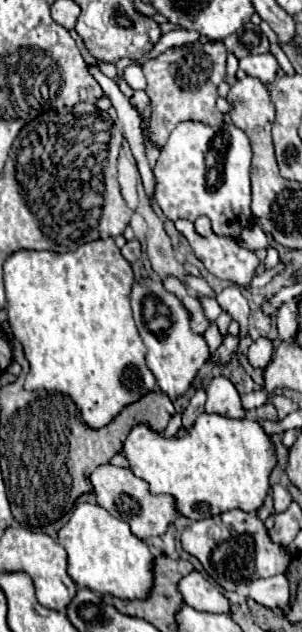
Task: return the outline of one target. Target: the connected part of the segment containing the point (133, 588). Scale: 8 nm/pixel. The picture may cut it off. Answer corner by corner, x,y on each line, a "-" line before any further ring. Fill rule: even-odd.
79,503
75,507
71,519
67,521
67,525
63,525
59,529
57,543
67,551
67,573
75,581
77,587
87,587
101,595
109,593
119,599
145,599
149,595
151,581
153,581
153,573
151,573
153,555
151,555
149,547
131,533
131,529
125,521
109,515
103,507
99,507
95,503

